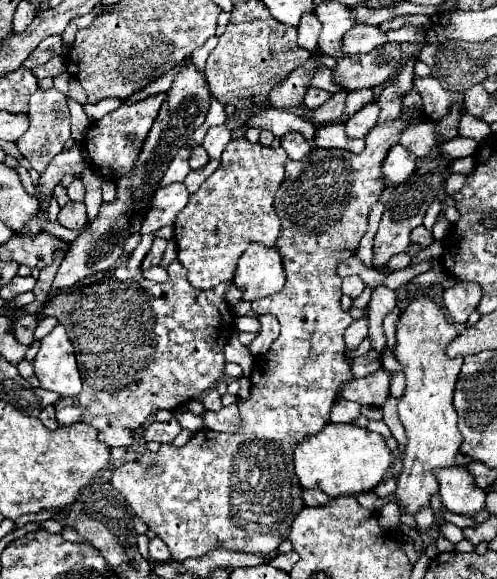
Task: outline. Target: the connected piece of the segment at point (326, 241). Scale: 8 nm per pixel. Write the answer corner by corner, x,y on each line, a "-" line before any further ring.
404,108
396,120
374,126
364,138
366,148
360,154
348,150
314,148
308,158
286,162
286,178
276,192
274,210
282,222
276,250
282,256
286,284
282,292
252,302
254,314
274,314
282,326
280,336
266,354
256,358
252,368
250,398
240,402
242,426
236,434
220,434
200,430
184,448
162,444
158,452
146,450
140,460
118,466
112,474
112,486
120,490
134,514
168,546
172,560
200,558
216,548
228,548
250,554
274,554
278,544
288,538
292,518
304,508
302,486
294,472
292,452
306,438
320,432
328,424
330,410
340,388
352,380
350,362
346,360
344,330
352,322
342,310
342,278
336,274
338,262
354,256
368,228
368,212
384,190
382,162
392,146
400,142
400,134
426,114
418,108

